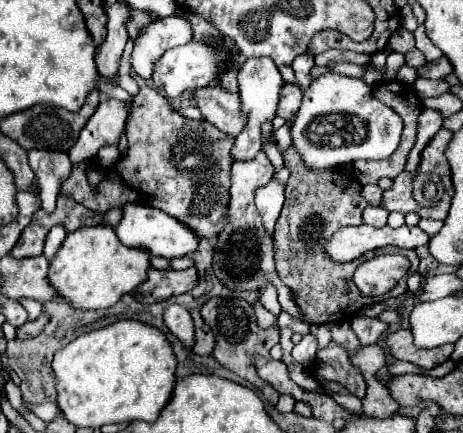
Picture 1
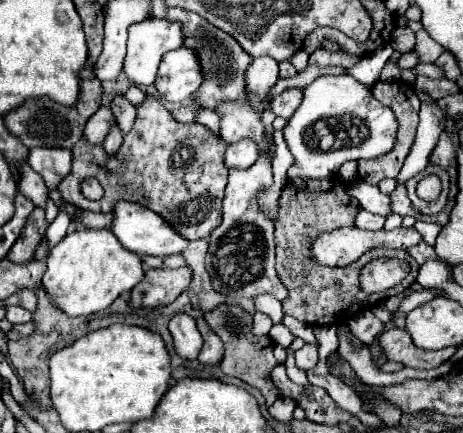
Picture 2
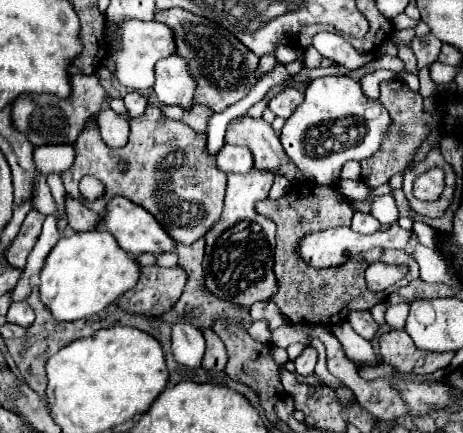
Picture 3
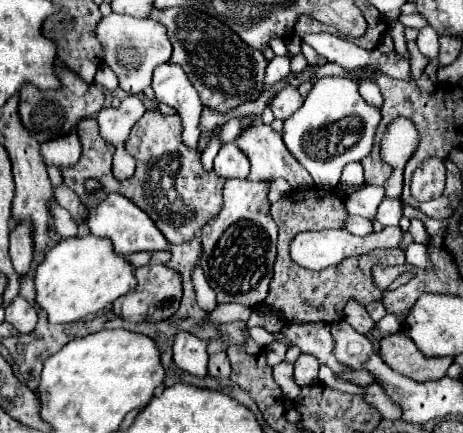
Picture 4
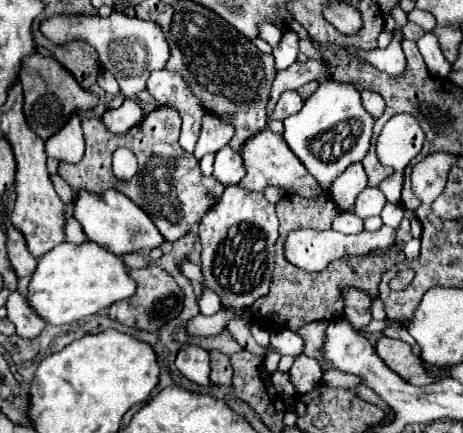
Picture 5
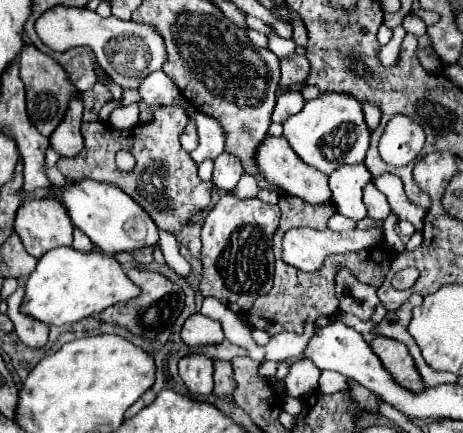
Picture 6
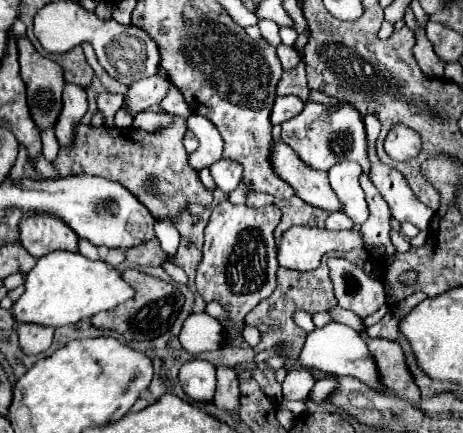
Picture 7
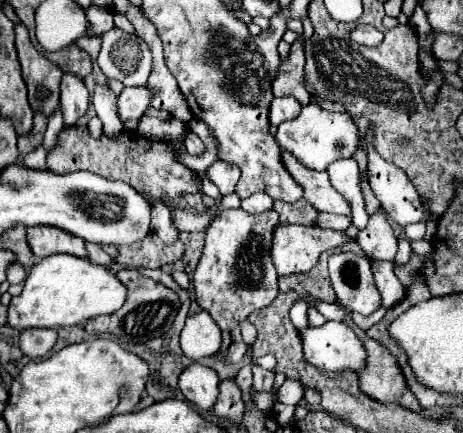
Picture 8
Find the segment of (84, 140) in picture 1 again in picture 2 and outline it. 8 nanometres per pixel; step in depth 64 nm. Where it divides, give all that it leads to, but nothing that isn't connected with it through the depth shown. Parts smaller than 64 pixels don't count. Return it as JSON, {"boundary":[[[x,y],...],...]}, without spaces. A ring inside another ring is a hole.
{"boundary":[[[102,104],[102,108],[88,120],[82,138],[92,146],[102,144],[106,140],[108,132],[112,130],[112,126],[116,126],[116,116],[112,112],[112,106],[110,104]]]}

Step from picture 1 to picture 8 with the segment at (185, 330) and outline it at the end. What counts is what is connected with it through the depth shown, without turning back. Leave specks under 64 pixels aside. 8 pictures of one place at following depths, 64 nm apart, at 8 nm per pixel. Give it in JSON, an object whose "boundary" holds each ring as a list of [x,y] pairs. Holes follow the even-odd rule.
{"boundary":[[[194,362],[180,374],[180,390],[186,400],[200,410],[210,410],[218,396],[218,374],[212,368]]]}

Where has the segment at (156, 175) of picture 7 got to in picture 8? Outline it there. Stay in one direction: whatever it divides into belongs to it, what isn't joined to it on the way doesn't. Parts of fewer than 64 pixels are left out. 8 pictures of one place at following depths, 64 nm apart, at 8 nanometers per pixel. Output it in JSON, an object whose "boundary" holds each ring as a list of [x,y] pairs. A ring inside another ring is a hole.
{"boundary":[[[72,126],[60,132],[58,146],[48,154],[48,168],[56,174],[88,170],[108,180],[122,180],[130,184],[136,192],[140,192],[148,202],[152,200],[170,202],[178,196],[200,194],[202,202],[210,208],[215,200],[200,192],[196,174],[178,160],[178,154],[184,154],[184,152],[186,150],[180,142],[150,140],[150,138],[142,138],[138,132],[132,132],[132,130],[124,130],[118,138],[108,138],[106,134],[102,134],[100,138],[92,138],[86,126]]]}

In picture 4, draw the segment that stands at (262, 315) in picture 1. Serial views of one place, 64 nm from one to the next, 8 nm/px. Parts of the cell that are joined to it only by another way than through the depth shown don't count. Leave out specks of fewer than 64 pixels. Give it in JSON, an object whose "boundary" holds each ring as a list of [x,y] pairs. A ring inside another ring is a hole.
{"boundary":[[[254,326],[254,328],[250,328],[248,332],[250,332],[250,338],[252,338],[258,346],[262,346],[262,348],[268,348],[268,346],[274,342],[274,336],[272,336],[266,328],[262,328],[262,326]]]}

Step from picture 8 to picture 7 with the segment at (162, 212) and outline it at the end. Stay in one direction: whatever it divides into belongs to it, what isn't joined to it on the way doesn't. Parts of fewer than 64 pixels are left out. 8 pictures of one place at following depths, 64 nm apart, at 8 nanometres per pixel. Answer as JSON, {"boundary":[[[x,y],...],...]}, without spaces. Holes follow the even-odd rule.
{"boundary":[[[156,220],[154,232],[156,232],[156,238],[160,240],[162,250],[170,256],[170,260],[174,260],[176,252],[178,252],[178,242],[180,242],[180,234],[178,234],[176,226],[170,220],[164,220],[164,222]]]}

